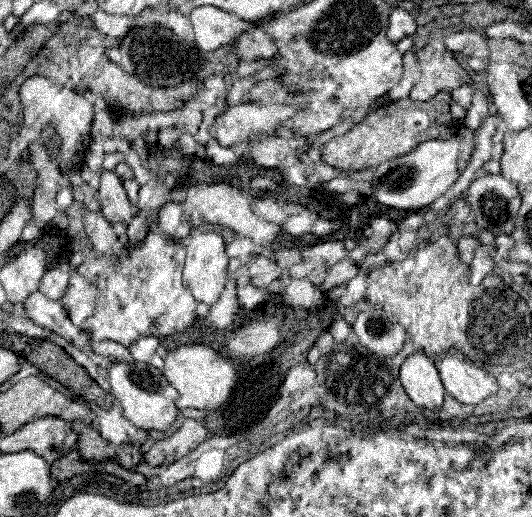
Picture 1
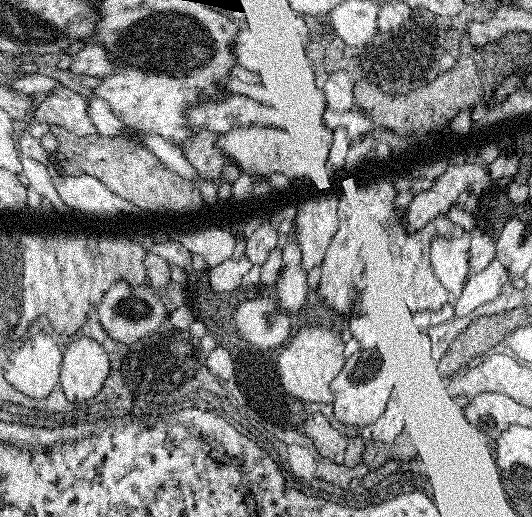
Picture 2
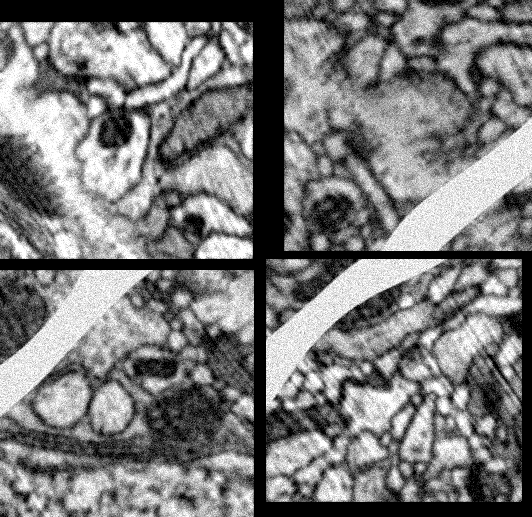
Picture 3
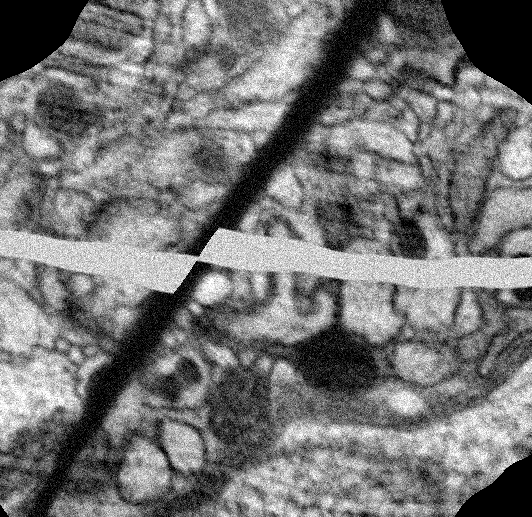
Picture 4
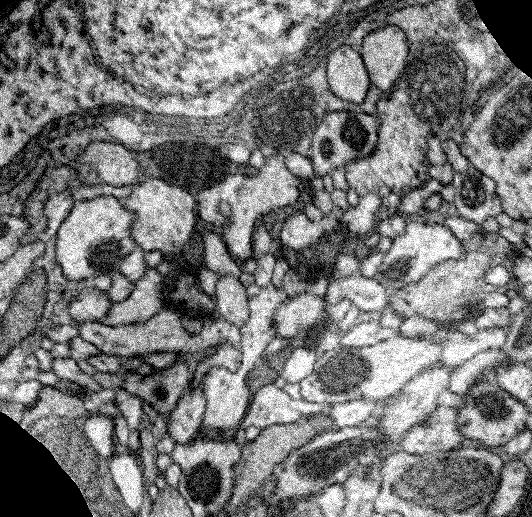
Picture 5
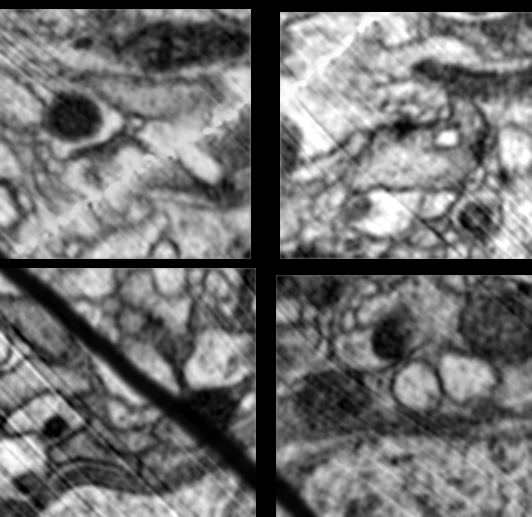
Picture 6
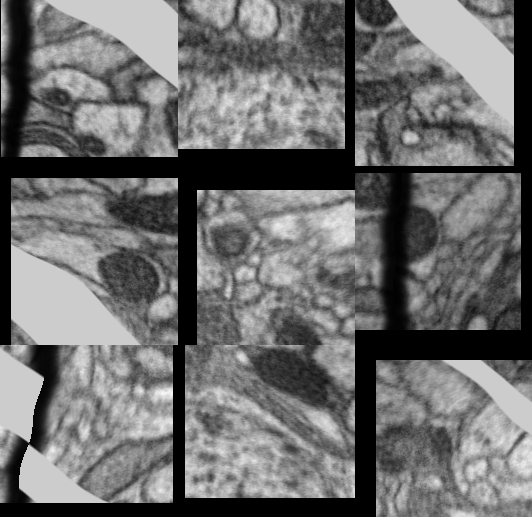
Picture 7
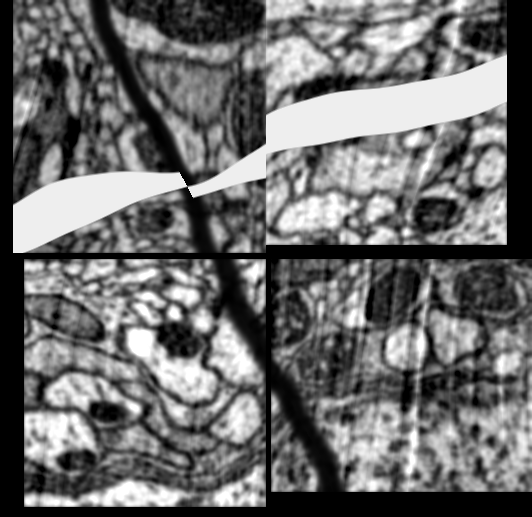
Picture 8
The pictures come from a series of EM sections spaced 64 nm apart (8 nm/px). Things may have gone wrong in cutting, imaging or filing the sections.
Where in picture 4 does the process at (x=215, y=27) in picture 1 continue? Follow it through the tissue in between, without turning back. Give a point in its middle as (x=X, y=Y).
(x=198, y=26)

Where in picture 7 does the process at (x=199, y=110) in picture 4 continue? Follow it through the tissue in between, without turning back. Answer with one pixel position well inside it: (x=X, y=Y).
(x=119, y=237)

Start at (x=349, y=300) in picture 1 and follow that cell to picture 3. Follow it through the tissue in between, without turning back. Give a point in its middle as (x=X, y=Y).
(x=177, y=340)

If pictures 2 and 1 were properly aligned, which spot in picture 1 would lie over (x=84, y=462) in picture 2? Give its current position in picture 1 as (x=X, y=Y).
(x=435, y=459)

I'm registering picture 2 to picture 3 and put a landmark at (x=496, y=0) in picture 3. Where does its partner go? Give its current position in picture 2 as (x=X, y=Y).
(x=227, y=64)

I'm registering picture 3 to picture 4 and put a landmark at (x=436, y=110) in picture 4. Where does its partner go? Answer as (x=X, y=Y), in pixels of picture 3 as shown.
(x=220, y=34)

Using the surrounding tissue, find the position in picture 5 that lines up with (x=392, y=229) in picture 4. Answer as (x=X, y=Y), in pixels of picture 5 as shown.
(x=126, y=256)

